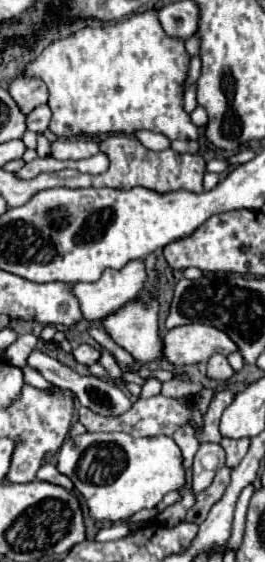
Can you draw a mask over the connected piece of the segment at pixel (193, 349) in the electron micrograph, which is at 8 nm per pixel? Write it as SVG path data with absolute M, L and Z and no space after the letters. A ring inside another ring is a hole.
M187 324L167 330L163 336L163 360L175 366L207 362L213 354L231 354L237 346L231 338L205 324Z

